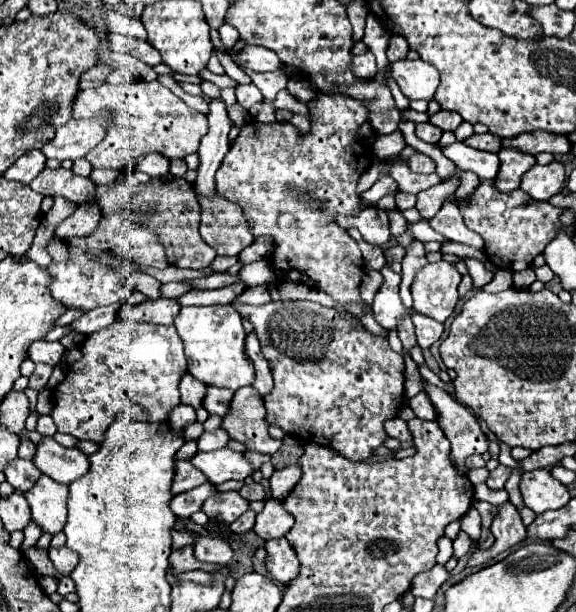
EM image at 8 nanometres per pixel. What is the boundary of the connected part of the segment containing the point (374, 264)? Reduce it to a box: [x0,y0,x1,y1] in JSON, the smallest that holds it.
[347,228,386,270]

